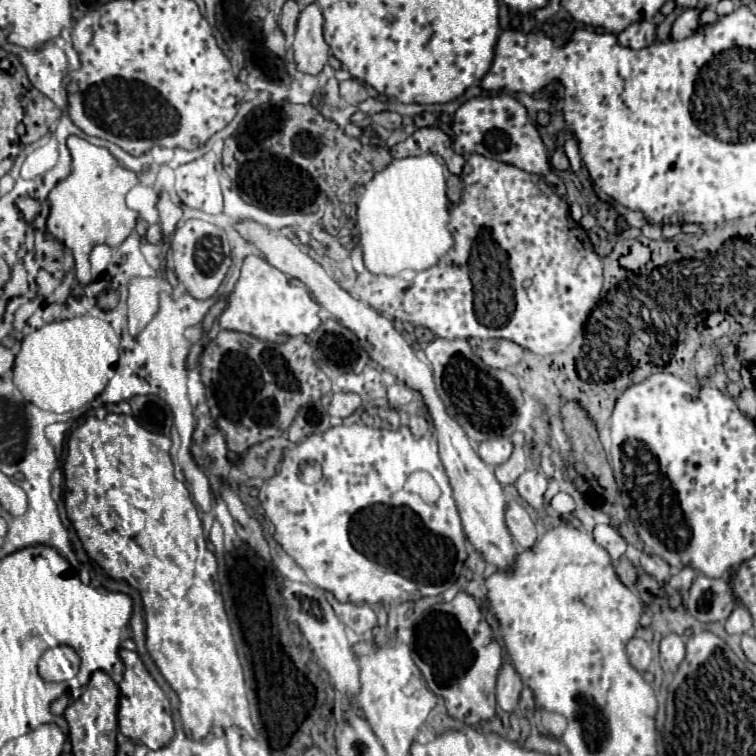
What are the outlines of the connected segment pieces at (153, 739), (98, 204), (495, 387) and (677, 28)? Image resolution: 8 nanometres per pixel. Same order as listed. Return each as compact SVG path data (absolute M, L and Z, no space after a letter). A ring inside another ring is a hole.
M122 649L120 659L124 661L124 679L120 683L120 711L118 711L118 725L120 731L136 741L144 743L148 749L160 749L166 747L174 735L174 725L170 717L170 701L160 689L160 685L152 679L148 669L144 667L142 659L136 651Z
M68 137L68 149L72 153L72 173L68 175L68 179L60 181L48 195L50 199L50 217L48 217L48 233L56 239L60 239L74 255L74 261L76 261L76 277L82 285L90 283L90 263L88 263L88 253L92 251L92 247L96 243L108 243L110 247L116 247L120 245L128 233L132 233L134 225L136 225L136 219L138 219L138 213L128 209L126 205L126 193L138 183L136 175L124 167L118 165L118 161L112 157L112 153L104 147L96 147L80 137Z
M436 337L432 343L424 347L426 359L434 369L434 383L440 399L446 405L446 411L472 441L484 441L490 437L504 435L504 429L510 425L512 413L522 405L522 391L518 389L516 377L508 371L488 369L482 359L474 353L468 341L464 339L440 339Z
M698 7L698 9L684 9L682 15L674 21L674 25L670 29L670 39L686 39L688 35L692 35L692 31L698 27L700 11L702 11L702 7Z

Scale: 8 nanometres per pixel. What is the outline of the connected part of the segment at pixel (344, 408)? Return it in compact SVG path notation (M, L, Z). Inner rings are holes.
M334 393L334 395L332 395L332 401L330 401L330 415L348 417L348 415L354 413L358 407L360 407L358 395L356 395L356 399L354 399L354 393Z

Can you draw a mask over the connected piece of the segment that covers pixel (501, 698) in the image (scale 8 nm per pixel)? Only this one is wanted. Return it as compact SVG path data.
M504 661L498 673L498 683L496 683L496 701L504 711L514 711L518 707L520 701L520 693L522 693L522 679L516 673L516 669L512 667L510 661Z

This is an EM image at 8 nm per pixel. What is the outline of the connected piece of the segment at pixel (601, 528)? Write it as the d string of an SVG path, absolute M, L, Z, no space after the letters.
M596 525L594 539L598 545L602 545L608 551L612 559L620 559L626 553L626 541L612 525Z

